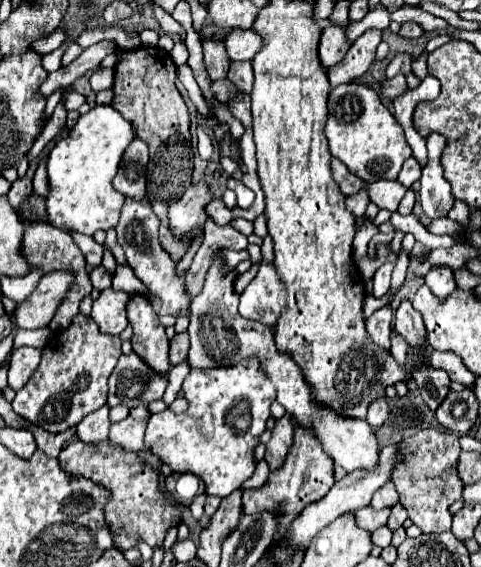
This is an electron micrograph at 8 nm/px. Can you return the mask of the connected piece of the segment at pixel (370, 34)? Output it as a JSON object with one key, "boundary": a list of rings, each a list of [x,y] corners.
{"boundary":[[[367,29],[351,45],[351,49],[343,57],[343,61],[339,65],[335,65],[327,75],[331,89],[335,89],[335,85],[339,85],[339,83],[355,81],[369,69],[369,65],[375,61],[375,51],[377,51],[377,45],[381,43],[381,35],[383,35],[381,29]]]}

